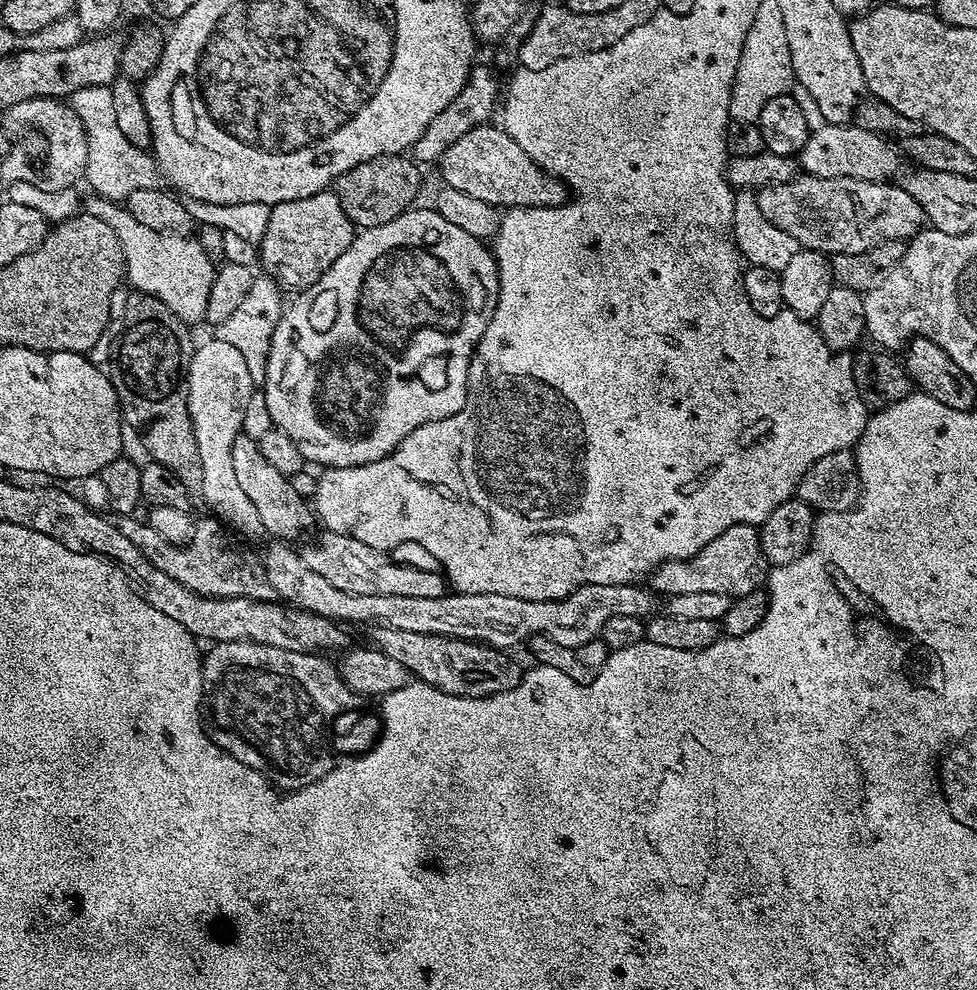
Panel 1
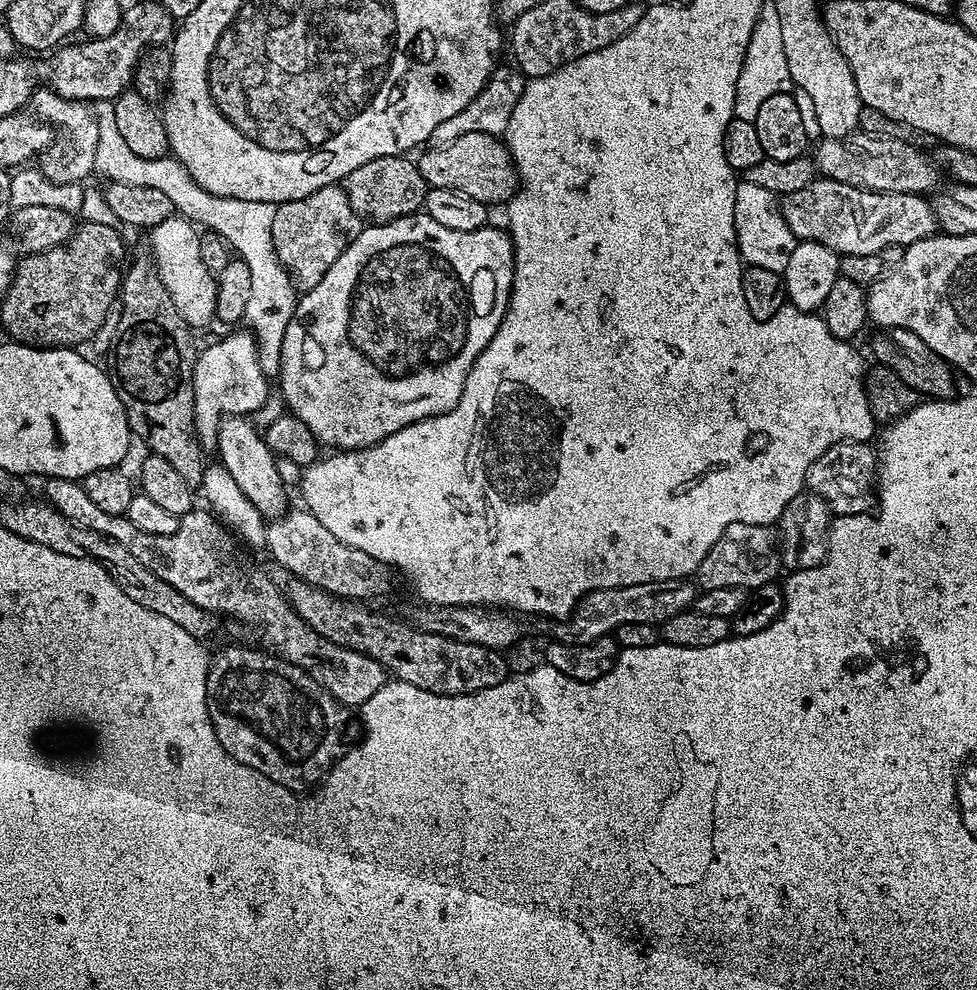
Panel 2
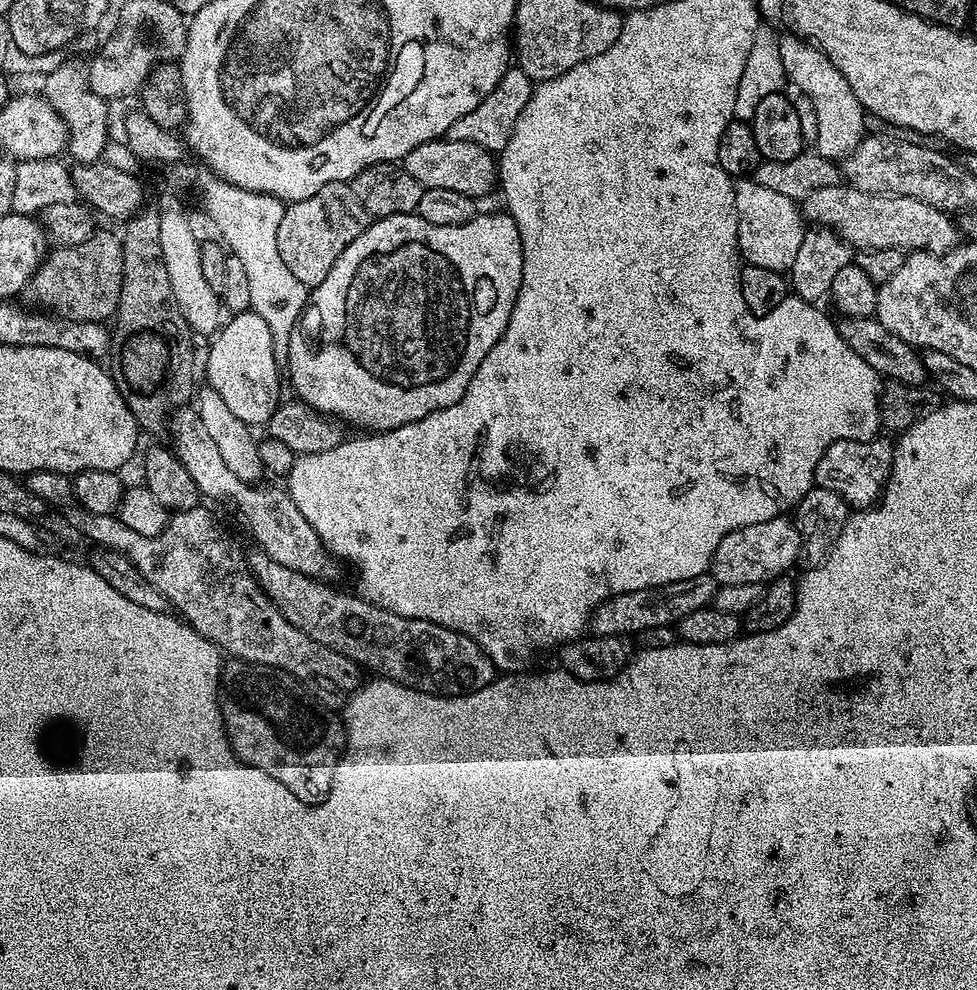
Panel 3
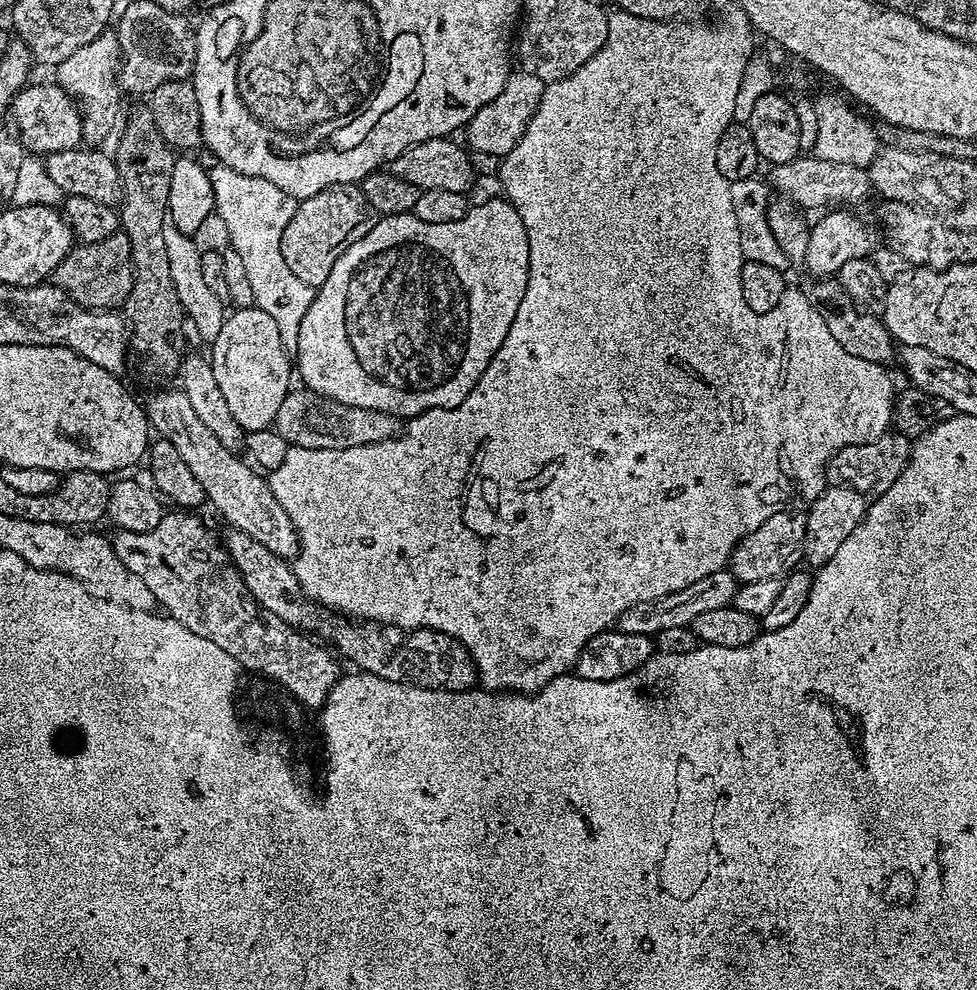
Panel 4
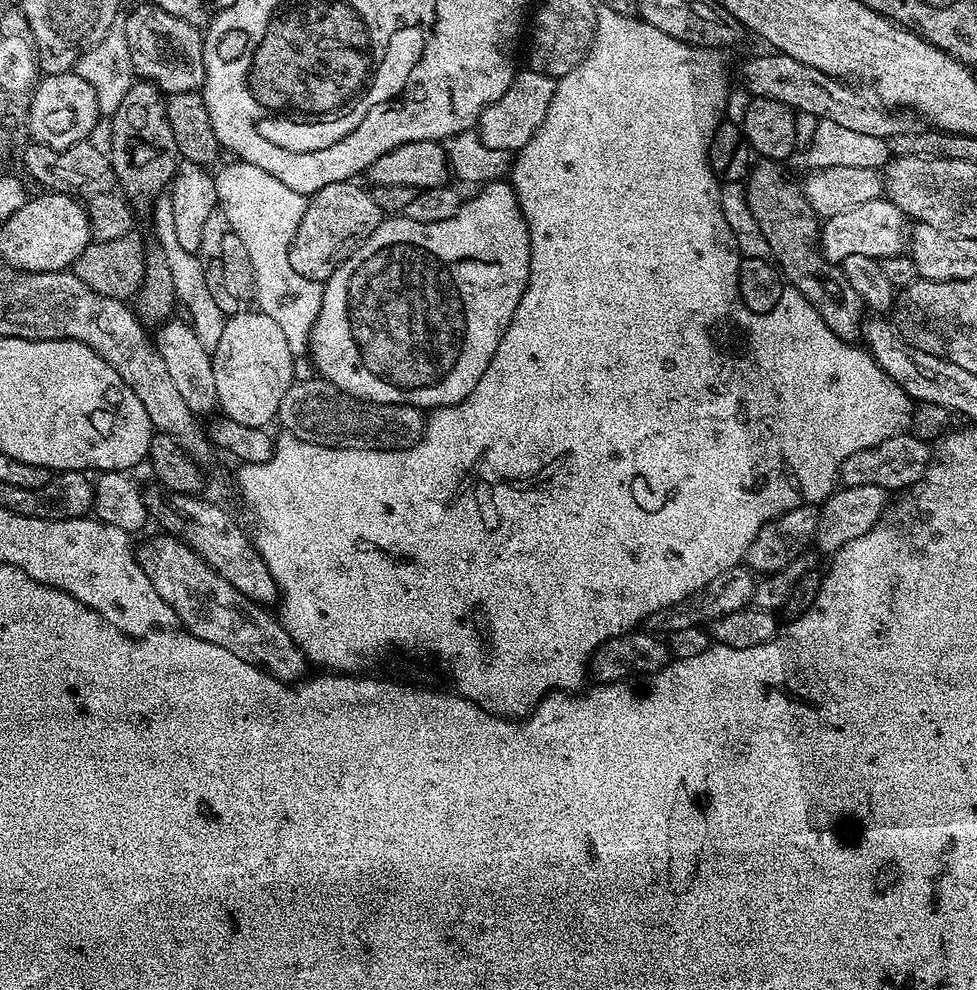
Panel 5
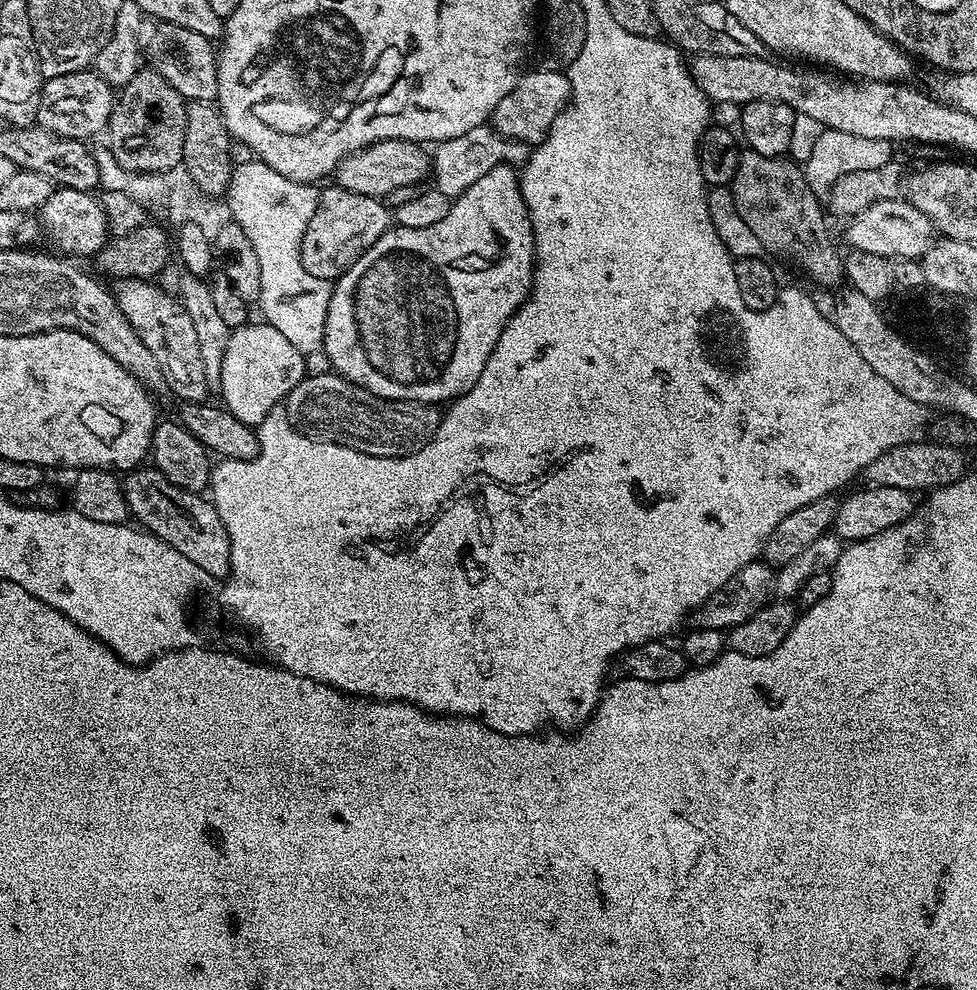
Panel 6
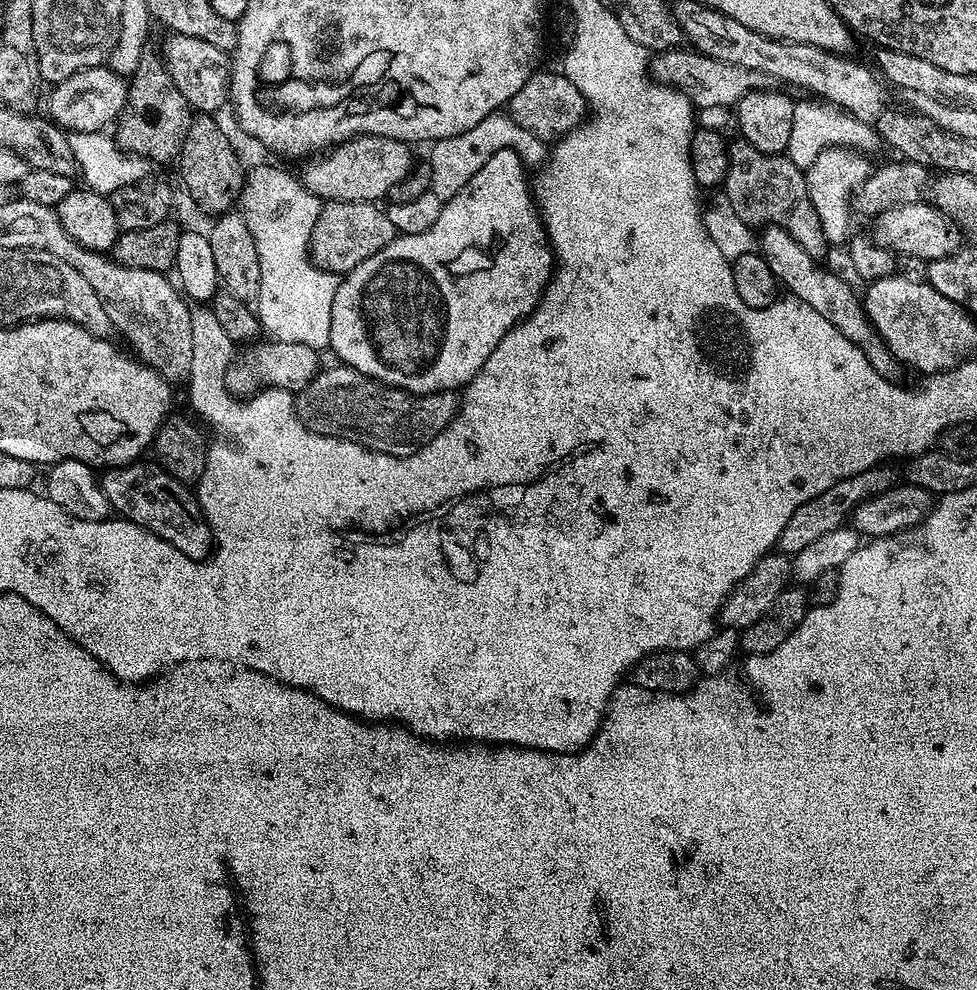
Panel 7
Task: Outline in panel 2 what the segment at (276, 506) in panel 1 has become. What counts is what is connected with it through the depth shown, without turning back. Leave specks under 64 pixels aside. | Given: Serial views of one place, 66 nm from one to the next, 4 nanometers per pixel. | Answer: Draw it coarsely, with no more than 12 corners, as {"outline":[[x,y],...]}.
{"outline":[[248,416],[216,429],[223,471],[266,518],[289,511],[277,455]]}

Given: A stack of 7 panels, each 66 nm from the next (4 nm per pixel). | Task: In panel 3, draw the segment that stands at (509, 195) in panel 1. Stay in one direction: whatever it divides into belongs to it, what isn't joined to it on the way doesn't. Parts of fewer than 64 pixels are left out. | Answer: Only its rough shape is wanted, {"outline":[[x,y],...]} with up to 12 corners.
{"outline":[[422,142],[404,156],[423,189],[481,198],[497,157],[474,142]]}

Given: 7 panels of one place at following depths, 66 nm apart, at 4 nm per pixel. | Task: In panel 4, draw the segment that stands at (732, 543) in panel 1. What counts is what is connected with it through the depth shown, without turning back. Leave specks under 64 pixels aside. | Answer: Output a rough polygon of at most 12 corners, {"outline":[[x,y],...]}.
{"outline":[[774,514],[734,546],[740,584],[784,578],[804,559],[807,515]]}

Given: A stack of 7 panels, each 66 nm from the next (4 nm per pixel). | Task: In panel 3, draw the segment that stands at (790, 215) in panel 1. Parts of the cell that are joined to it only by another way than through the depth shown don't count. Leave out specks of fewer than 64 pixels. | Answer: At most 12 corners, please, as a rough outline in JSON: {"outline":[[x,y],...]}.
{"outline":[[844,182],[802,201],[809,225],[856,250],[939,254],[958,243],[949,213]]}

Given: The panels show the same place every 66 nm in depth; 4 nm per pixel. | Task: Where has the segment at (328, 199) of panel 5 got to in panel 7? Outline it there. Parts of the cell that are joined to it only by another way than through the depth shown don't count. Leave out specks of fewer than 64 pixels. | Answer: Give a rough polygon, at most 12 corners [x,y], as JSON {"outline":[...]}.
{"outline":[[325,203],[310,259],[343,274],[398,234],[379,203]]}

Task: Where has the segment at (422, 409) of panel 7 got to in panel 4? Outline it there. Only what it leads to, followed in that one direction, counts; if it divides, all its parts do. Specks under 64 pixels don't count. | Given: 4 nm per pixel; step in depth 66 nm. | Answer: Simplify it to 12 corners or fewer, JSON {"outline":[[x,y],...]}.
{"outline":[[306,387],[274,427],[294,448],[346,450],[392,440],[397,417]]}

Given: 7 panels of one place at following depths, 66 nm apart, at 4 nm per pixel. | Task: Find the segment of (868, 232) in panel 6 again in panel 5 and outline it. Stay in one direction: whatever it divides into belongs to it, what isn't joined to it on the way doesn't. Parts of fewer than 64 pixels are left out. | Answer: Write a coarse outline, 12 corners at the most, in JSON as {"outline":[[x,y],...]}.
{"outline":[[881,198],[827,217],[820,252],[901,255],[910,224]]}

